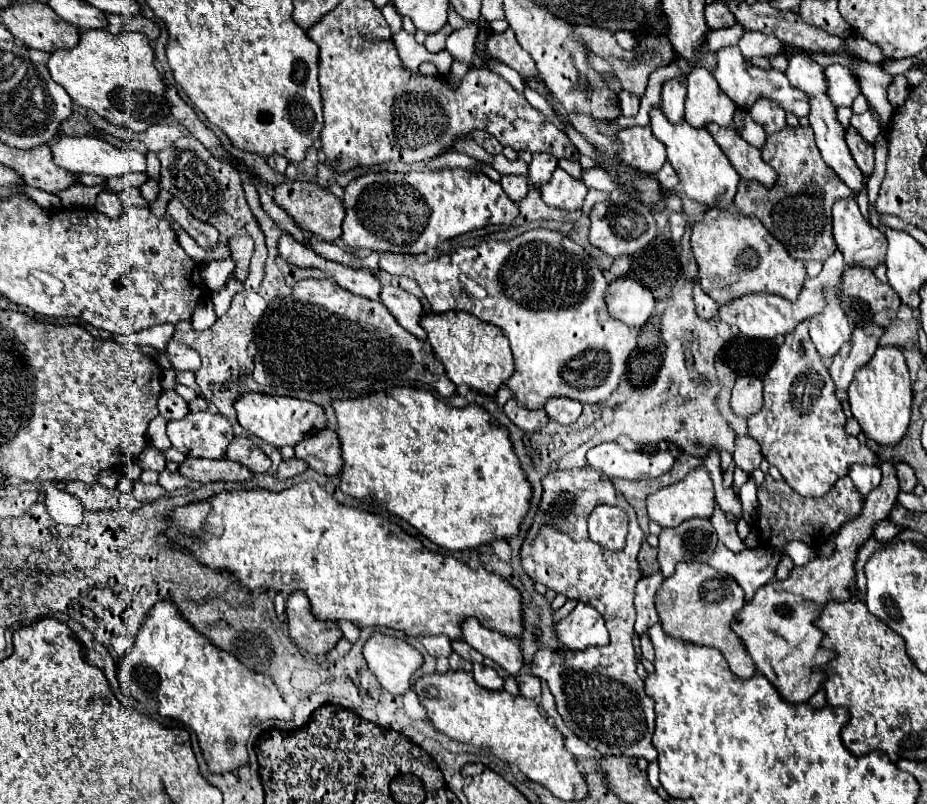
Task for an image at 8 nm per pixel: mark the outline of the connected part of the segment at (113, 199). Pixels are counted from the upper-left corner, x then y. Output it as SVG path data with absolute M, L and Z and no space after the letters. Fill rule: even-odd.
M101 192L97 196L97 204L95 208L99 212L103 212L105 216L109 218L119 218L123 214L123 206L121 206L121 198L117 194L111 194L111 192Z

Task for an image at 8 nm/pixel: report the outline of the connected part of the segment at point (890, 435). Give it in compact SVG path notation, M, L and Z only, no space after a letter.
M877 348L871 362L855 372L855 378L849 386L849 404L855 420L859 422L861 430L871 438L873 442L881 446L893 446L899 444L909 428L911 418L911 378L905 364L905 358L899 348Z

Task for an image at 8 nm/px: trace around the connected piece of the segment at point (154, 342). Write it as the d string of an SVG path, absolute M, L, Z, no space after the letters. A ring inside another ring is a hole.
M161 324L161 326L153 326L153 328L147 328L147 330L133 332L129 336L115 336L115 340L119 344L137 344L137 346L149 344L149 346L155 346L155 348L163 350L165 344L171 340L173 330L175 330L173 324Z

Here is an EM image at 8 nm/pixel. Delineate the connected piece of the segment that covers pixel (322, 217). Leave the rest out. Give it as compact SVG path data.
M285 180L283 184L275 186L273 198L275 198L277 206L281 206L289 216L293 216L293 220L305 232L311 232L313 236L319 236L321 240L327 240L327 242L333 242L341 236L341 222L345 216L345 208L343 208L343 202L339 198L335 198L327 188L313 184L313 182Z

